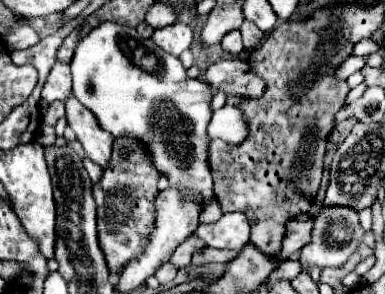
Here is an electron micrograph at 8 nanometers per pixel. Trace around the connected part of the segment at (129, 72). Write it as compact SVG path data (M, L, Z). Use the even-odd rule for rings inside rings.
M112 21L98 25L82 41L78 41L70 67L74 97L94 113L100 129L114 137L132 137L140 141L154 169L168 177L170 187L180 187L180 193L190 189L198 197L200 211L216 199L212 189L212 171L208 165L210 139L206 133L212 117L210 105L214 95L206 81L190 79L178 57L160 51L152 41L144 41L136 29ZM148 53L156 53L162 59L160 69L144 71L138 65ZM154 105L174 105L174 109L178 109L178 117L194 129L194 133L190 133L190 141L194 141L194 165L190 165L190 169L178 169L178 161L174 161L174 157L170 157L170 149L162 145L162 137L150 129L150 113L154 113Z

